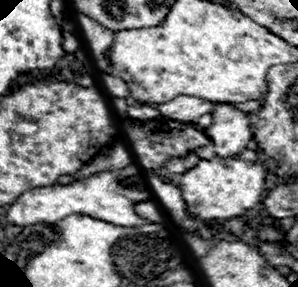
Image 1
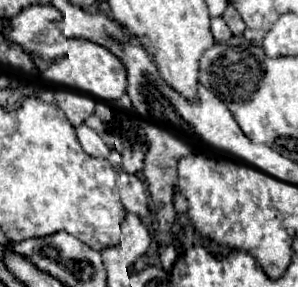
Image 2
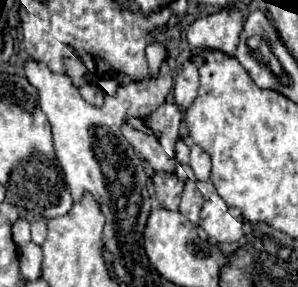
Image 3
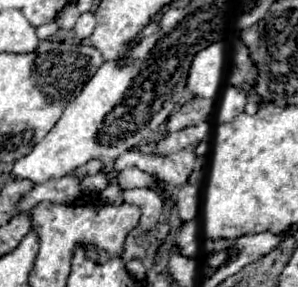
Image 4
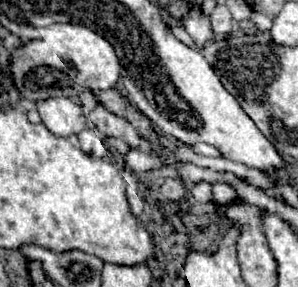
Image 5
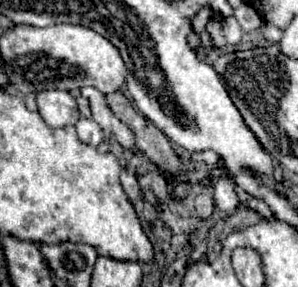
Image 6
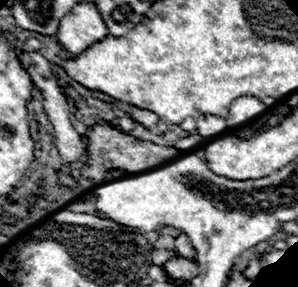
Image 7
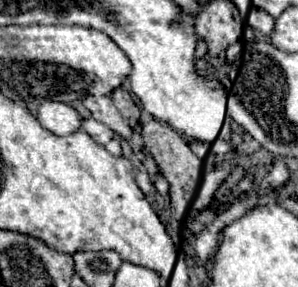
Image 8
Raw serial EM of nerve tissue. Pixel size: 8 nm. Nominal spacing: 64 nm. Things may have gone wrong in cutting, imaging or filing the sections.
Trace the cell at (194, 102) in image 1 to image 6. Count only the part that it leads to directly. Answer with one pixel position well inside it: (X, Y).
(89, 132)

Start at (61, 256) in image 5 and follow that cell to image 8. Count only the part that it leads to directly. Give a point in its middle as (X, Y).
(98, 268)

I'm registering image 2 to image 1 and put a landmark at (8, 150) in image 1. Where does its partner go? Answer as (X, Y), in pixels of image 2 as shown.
(275, 213)

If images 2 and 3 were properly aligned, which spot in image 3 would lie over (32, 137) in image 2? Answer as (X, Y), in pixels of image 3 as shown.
(258, 184)

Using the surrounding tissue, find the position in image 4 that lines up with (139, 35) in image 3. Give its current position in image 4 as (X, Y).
(122, 237)

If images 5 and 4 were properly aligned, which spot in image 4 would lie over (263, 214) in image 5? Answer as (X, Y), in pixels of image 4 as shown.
(44, 222)

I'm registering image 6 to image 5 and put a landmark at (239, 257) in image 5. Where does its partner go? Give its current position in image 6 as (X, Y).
(237, 267)

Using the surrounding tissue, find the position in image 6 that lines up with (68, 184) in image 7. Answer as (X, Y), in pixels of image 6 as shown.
(233, 181)

